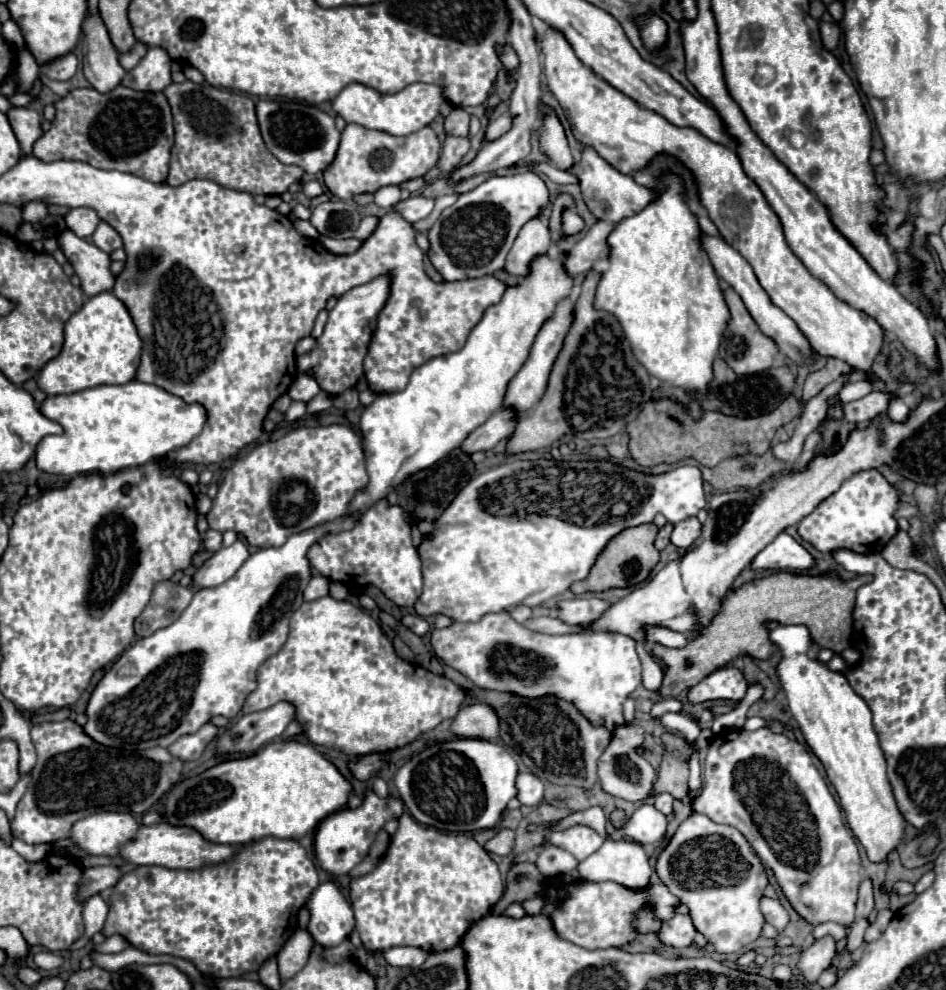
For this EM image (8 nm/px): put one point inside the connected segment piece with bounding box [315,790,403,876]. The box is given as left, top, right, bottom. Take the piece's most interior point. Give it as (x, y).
(342, 840)

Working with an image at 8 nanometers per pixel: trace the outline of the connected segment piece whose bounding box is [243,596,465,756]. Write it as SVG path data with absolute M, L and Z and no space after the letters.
M323 596L323 598L317 598L317 600L311 600L311 602L303 602L295 612L293 612L293 618L291 618L291 624L289 624L289 638L285 642L285 646L271 658L267 658L259 670L257 670L257 690L253 690L249 694L249 698L245 700L243 704L243 714L249 714L249 712L255 712L255 710L265 710L277 702L289 702L295 706L295 720L301 724L303 728L303 736L311 742L311 744L321 744L321 746L329 746L329 748L337 748L341 752L345 752L347 756L365 756L365 754L375 754L375 752L387 752L387 750L395 750L395 748L403 748L403 746L409 746L419 734L425 734L425 732L431 732L437 724L441 724L443 720L451 720L455 718L457 710L463 706L463 700L465 700L465 690L461 686L457 686L455 682L451 682L449 678L445 676L437 676L421 666L413 666L405 660L401 660L395 650L393 650L393 644L389 642L389 638L381 632L381 626L367 614L363 612L359 606L347 602L347 600L335 600L331 596Z

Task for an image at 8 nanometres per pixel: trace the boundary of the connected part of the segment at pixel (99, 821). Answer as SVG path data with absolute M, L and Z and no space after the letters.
M95 812L73 822L69 840L89 854L115 858L117 850L137 834L137 826L129 812Z

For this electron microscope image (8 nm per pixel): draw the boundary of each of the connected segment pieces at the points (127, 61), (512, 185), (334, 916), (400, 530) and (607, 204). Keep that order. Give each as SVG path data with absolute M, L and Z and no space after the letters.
M135 42L135 46L133 46L129 52L125 52L125 54L119 56L119 64L121 64L125 70L133 70L133 68L137 66L137 62L145 56L147 50L149 50L147 44L143 44L143 42Z
M535 172L491 176L475 190L461 194L459 200L445 208L429 230L429 258L447 282L489 276L503 268L519 230L533 218L539 218L549 202L549 190Z
M325 882L315 888L307 908L311 920L307 930L313 934L315 942L331 948L347 940L355 928L353 910L333 882Z
M385 500L377 502L377 506L369 508L361 520L357 522L357 526L353 530L347 532L339 532L339 534L331 534L327 538L323 538L319 544L315 544L311 548L311 566L321 572L323 576L327 576L329 580L335 582L347 582L347 588L361 588L367 584L377 586L391 602L395 602L397 606L413 606L415 600L421 594L421 560L419 554L411 542L411 530L409 526L405 526L405 520L401 518L401 508L399 506L387 506Z
M581 148L581 160L569 172L579 176L583 200L585 200L589 212L599 220L615 224L621 218L625 218L625 214L637 214L637 210L641 210L641 206L645 206L645 202L649 202L649 188L635 184L635 180L631 176L615 170L593 148Z

